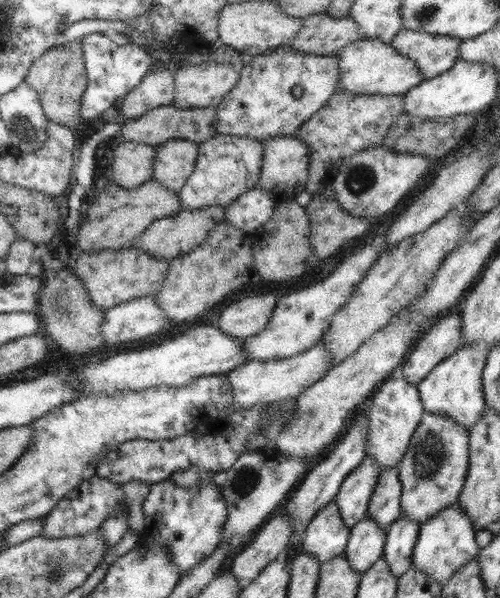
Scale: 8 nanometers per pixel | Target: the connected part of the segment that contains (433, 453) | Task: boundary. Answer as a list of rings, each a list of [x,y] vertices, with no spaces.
[[[424,411],[418,428],[413,432],[408,450],[406,450],[398,467],[398,471],[400,471],[400,483],[402,483],[402,502],[400,502],[400,507],[402,507],[401,517],[406,517],[410,521],[416,521],[416,523],[422,524],[432,519],[438,512],[454,506],[459,494],[464,488],[469,466],[469,428],[465,428],[465,426],[458,424],[455,420],[447,416]]]

